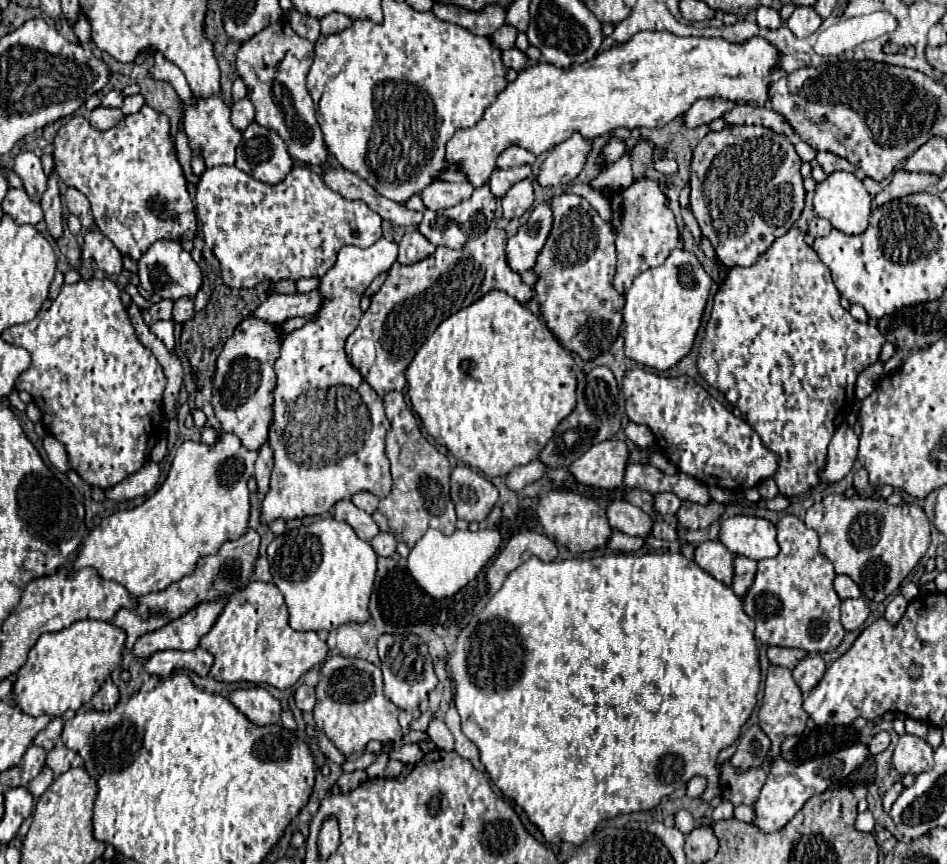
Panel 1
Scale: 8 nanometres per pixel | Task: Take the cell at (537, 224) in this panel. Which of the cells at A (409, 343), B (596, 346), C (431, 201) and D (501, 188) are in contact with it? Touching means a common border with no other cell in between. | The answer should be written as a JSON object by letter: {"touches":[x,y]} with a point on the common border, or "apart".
{"A":{"touches":[507,261]},"B":{"touches":[548,234]},"C":"apart","D":"apart"}

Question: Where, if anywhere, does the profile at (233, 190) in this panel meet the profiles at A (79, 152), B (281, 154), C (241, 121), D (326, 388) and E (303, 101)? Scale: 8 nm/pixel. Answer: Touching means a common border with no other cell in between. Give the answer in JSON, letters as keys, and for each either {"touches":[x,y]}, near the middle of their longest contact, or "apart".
{"A":{"touches":[195,211]},"B":{"touches":[263,181]},"C":"apart","D":{"touches":[347,245]},"E":{"touches":[304,164]}}

